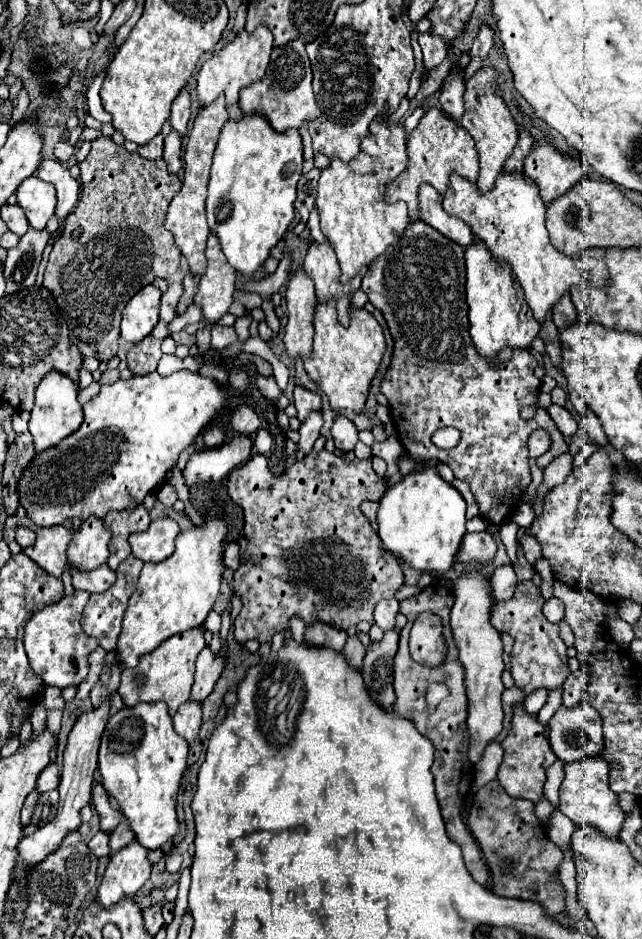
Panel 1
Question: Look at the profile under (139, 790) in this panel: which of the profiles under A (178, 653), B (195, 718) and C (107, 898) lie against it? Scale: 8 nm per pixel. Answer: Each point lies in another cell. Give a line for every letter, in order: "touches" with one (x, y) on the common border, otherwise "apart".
A: touches (150, 702)
B: touches (179, 734)
C: touches (141, 845)

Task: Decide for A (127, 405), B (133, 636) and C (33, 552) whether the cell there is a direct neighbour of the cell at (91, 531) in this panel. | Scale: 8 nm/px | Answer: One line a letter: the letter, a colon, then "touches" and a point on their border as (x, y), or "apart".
A: touches (93, 517)
B: apart
C: touches (67, 547)

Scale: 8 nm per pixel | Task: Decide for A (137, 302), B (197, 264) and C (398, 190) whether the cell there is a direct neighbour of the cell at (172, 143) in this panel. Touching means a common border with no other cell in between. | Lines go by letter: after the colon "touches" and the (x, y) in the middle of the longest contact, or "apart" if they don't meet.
A: apart
B: touches (182, 159)
C: apart

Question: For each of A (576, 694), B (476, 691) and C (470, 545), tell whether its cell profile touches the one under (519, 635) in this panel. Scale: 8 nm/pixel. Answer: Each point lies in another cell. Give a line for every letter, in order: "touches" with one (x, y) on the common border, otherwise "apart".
A: touches (565, 679)
B: touches (491, 621)
C: apart

